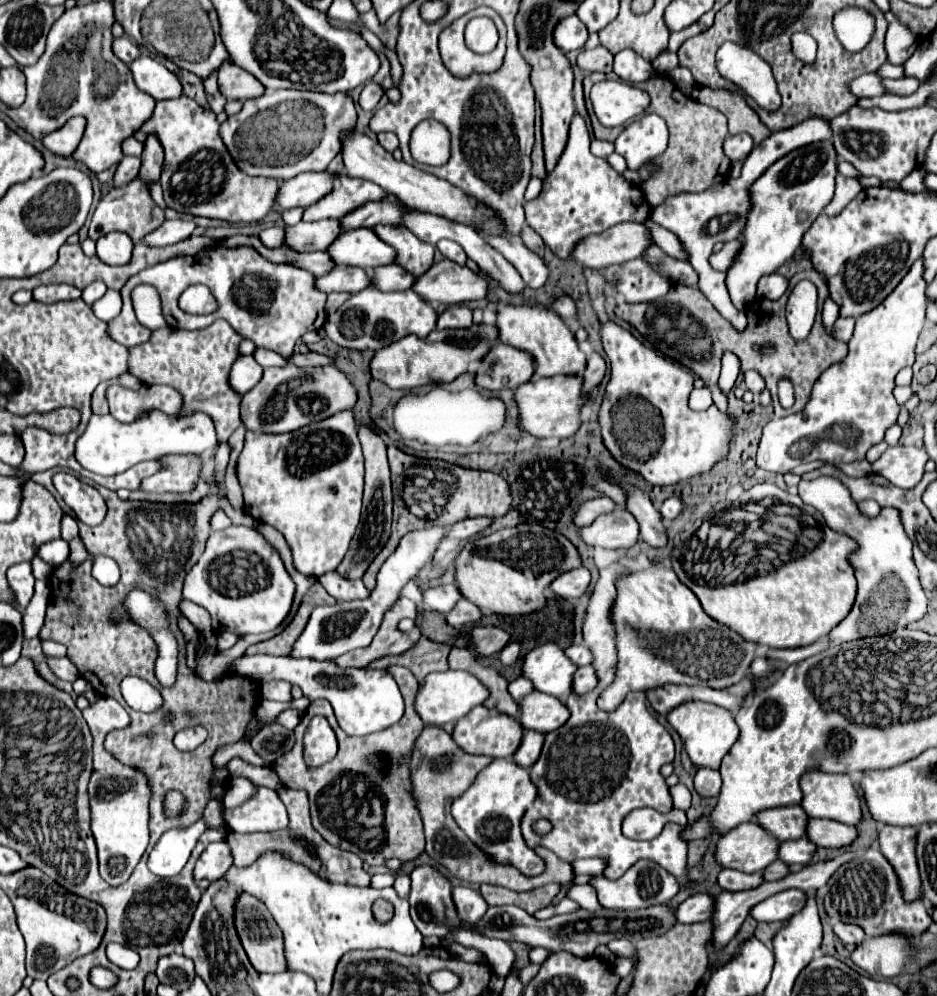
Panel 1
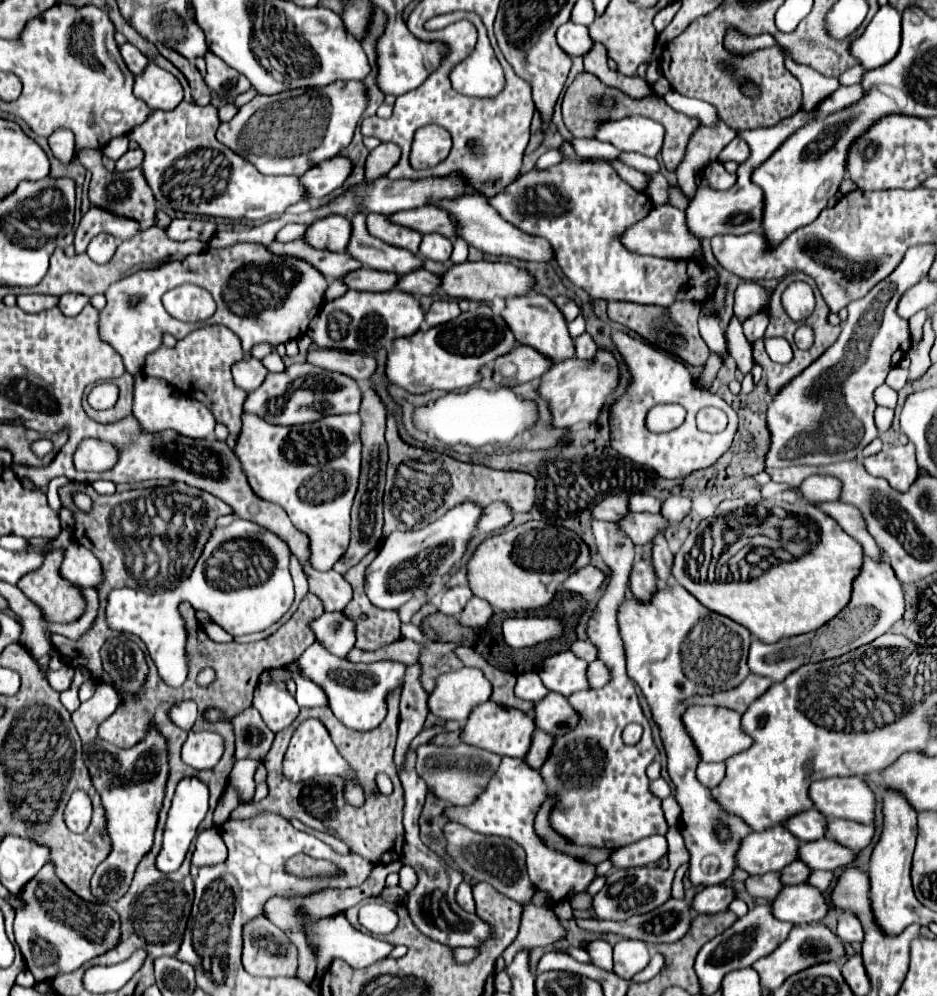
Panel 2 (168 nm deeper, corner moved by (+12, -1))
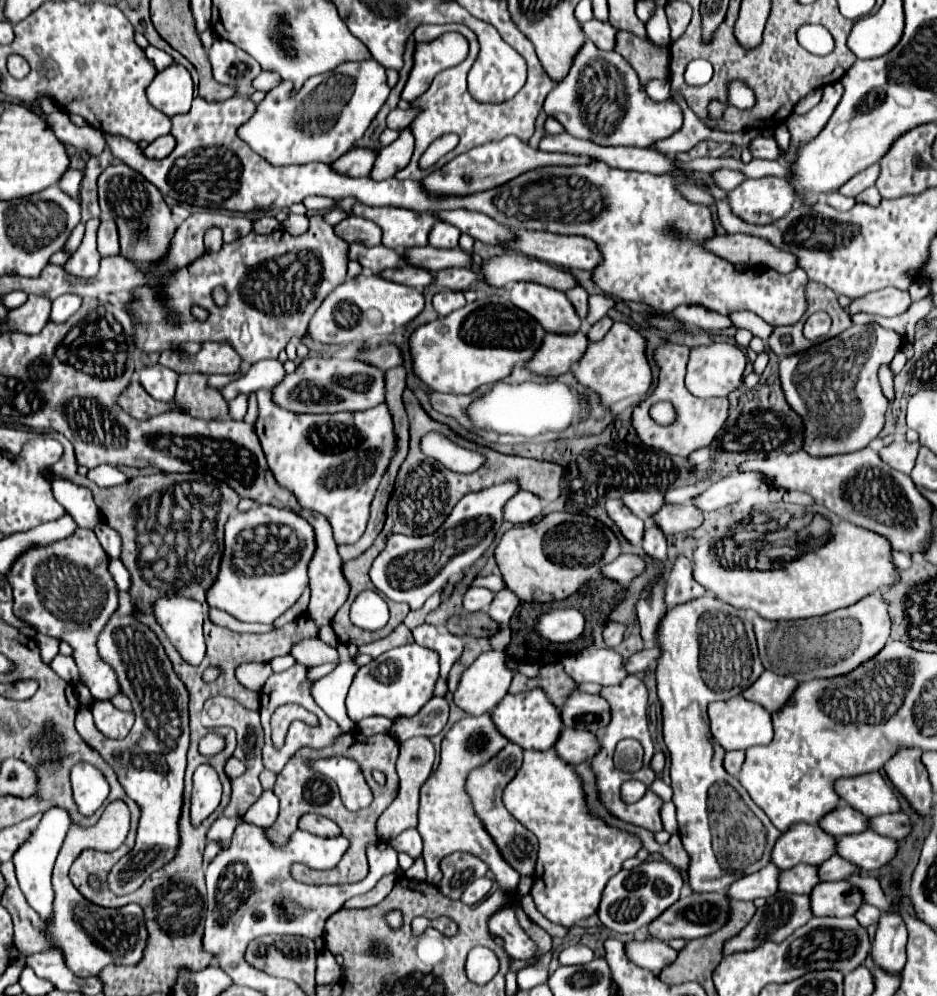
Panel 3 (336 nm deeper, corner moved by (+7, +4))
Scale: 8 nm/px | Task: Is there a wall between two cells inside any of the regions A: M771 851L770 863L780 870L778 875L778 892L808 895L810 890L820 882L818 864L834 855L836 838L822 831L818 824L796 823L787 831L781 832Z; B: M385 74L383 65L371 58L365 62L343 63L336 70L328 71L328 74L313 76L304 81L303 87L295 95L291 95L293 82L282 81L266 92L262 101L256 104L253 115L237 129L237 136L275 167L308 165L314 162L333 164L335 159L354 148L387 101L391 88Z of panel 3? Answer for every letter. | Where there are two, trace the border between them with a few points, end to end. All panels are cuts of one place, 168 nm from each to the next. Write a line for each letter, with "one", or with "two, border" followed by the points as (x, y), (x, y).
A: two, border (817, 866), (799, 863), (780, 871)
B: one

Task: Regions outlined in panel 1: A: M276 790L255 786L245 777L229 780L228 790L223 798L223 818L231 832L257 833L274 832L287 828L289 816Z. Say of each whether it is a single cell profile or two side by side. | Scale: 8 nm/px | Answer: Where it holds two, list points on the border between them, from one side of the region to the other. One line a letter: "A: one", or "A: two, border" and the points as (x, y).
A: two, border (256, 787), (243, 802), (232, 807), (223, 808)

